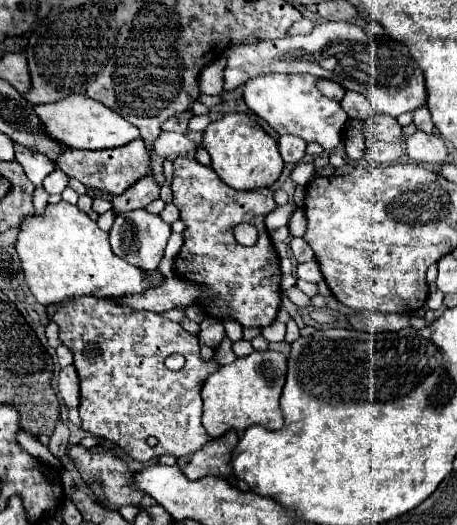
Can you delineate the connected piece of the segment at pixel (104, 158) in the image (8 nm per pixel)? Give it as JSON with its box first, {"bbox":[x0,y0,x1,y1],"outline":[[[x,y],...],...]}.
{"bbox":[59,139,149,195],"outline":[[[137,139],[137,143],[127,143],[125,147],[119,147],[119,149],[103,149],[103,151],[71,149],[71,151],[65,151],[65,155],[61,155],[59,159],[59,169],[63,173],[79,179],[87,187],[109,191],[111,195],[121,195],[123,191],[127,191],[141,175],[145,175],[147,167],[149,167],[149,159],[141,139]]]}

